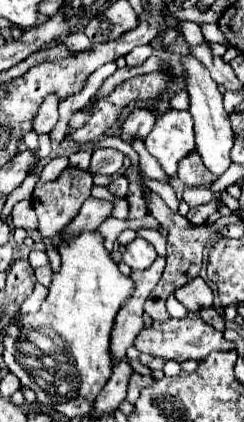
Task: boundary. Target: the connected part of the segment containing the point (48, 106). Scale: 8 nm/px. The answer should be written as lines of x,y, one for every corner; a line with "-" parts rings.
49,95
43,103
41,103
41,107
39,107
39,113
37,113
37,117
35,117
35,133
37,135
43,135
43,133
51,133
53,131
53,127
55,127
55,123
57,123
57,119
59,119
59,113
57,113
57,105
59,105
59,101
57,101
57,97
55,95

